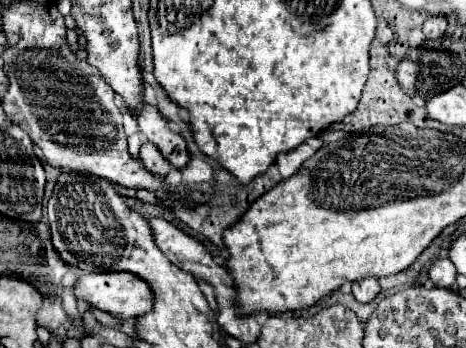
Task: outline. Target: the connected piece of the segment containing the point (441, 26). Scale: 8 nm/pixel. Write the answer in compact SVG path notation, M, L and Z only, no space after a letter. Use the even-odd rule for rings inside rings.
M429 17L423 23L423 33L427 39L439 39L447 29L447 19L445 17Z

